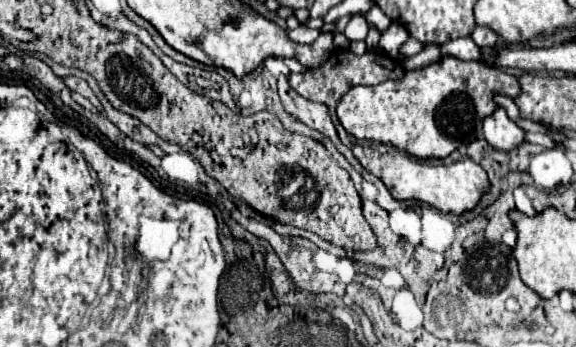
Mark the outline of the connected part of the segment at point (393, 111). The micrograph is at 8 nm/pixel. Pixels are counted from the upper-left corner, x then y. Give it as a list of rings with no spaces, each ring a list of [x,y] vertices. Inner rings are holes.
[[[441,57],[437,63],[407,71],[403,79],[383,81],[375,87],[351,87],[337,105],[337,117],[355,139],[371,139],[395,145],[413,157],[447,157],[459,145],[467,145],[481,135],[481,123],[495,111],[493,93],[517,97],[521,93],[517,77],[485,61],[461,61]]]

